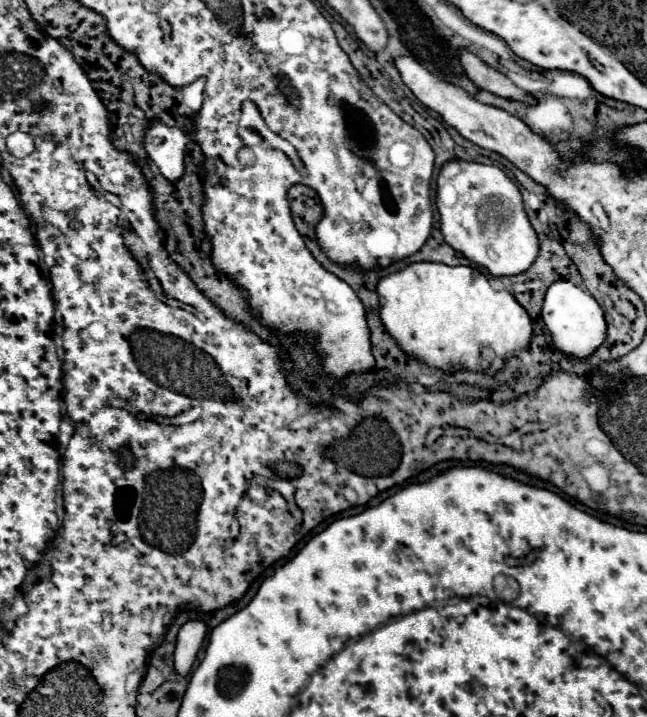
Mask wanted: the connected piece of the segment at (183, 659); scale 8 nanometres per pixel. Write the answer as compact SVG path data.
M192 620L180 628L174 652L174 668L180 676L186 676L192 670L196 654L204 642L204 636L206 636L206 624L200 620Z

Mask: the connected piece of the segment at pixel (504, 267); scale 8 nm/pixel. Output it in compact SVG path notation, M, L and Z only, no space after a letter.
M450 160L442 166L437 178L436 208L440 214L440 232L444 242L460 252L464 258L486 268L492 276L516 276L528 270L539 253L537 234L522 206L522 196L516 184L496 166L478 162Z

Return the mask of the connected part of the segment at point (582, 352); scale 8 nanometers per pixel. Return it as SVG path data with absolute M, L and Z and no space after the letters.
M558 280L548 288L542 306L542 320L552 336L554 348L570 360L588 360L606 340L606 322L600 304L568 280Z

